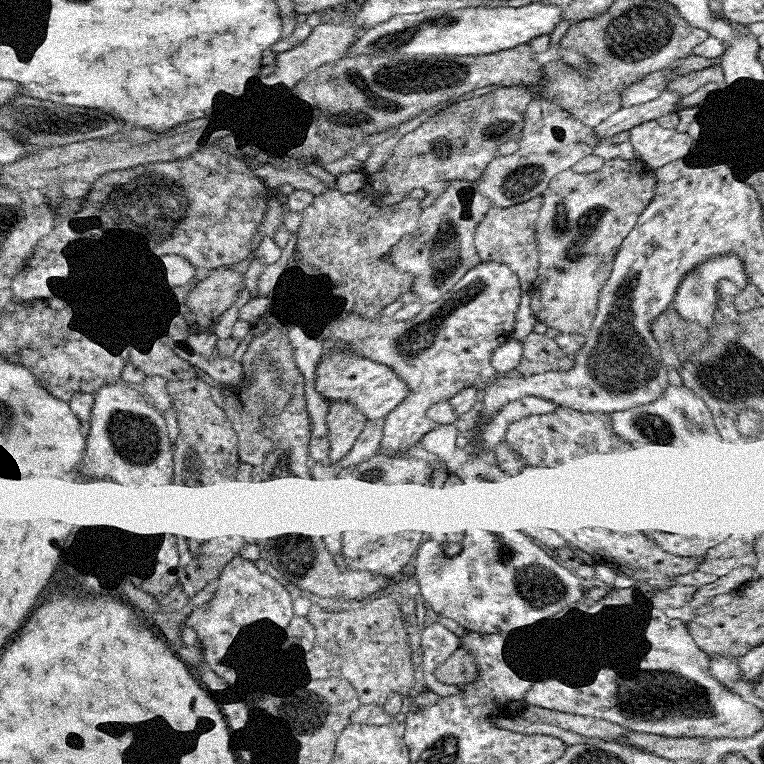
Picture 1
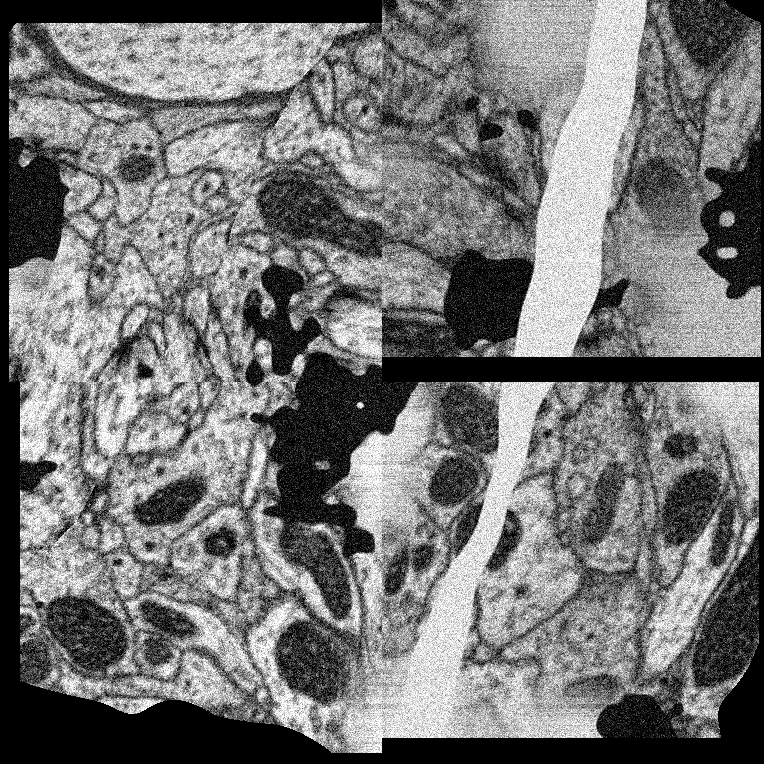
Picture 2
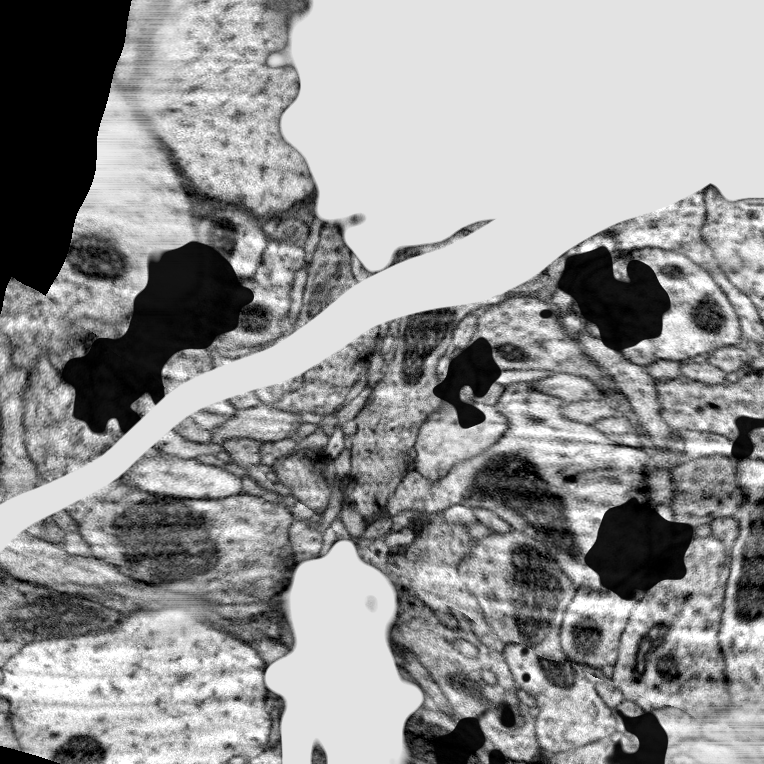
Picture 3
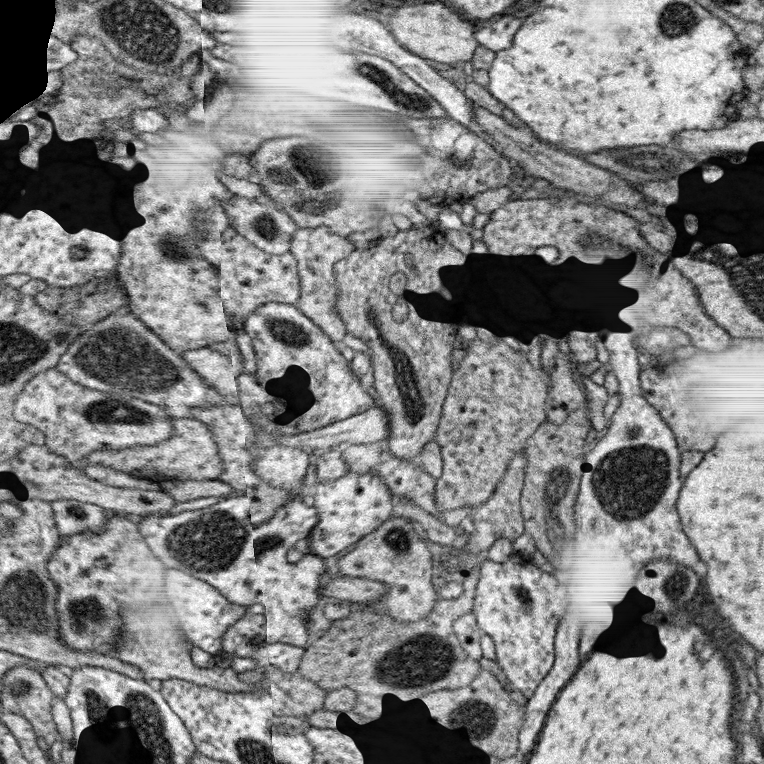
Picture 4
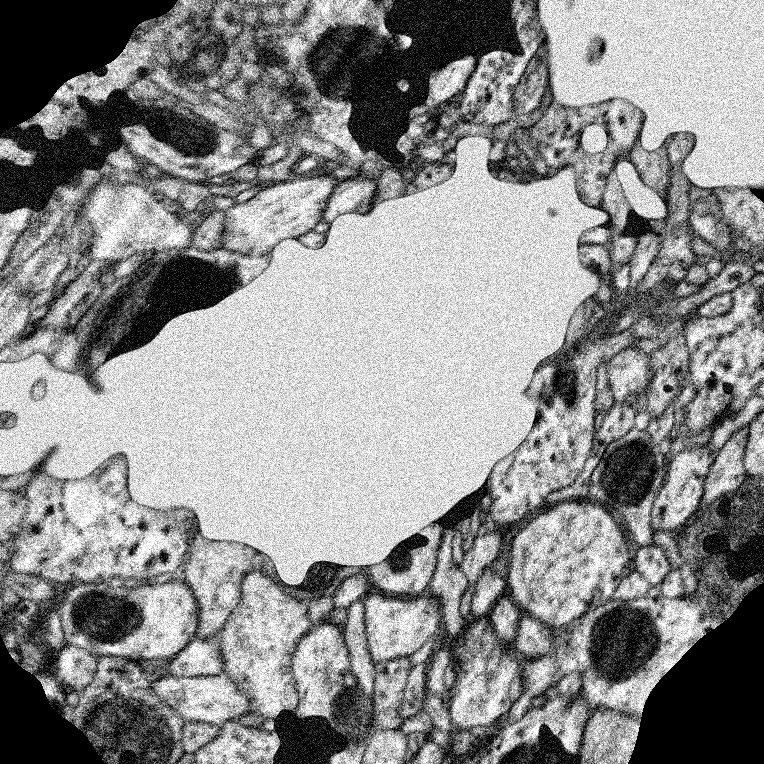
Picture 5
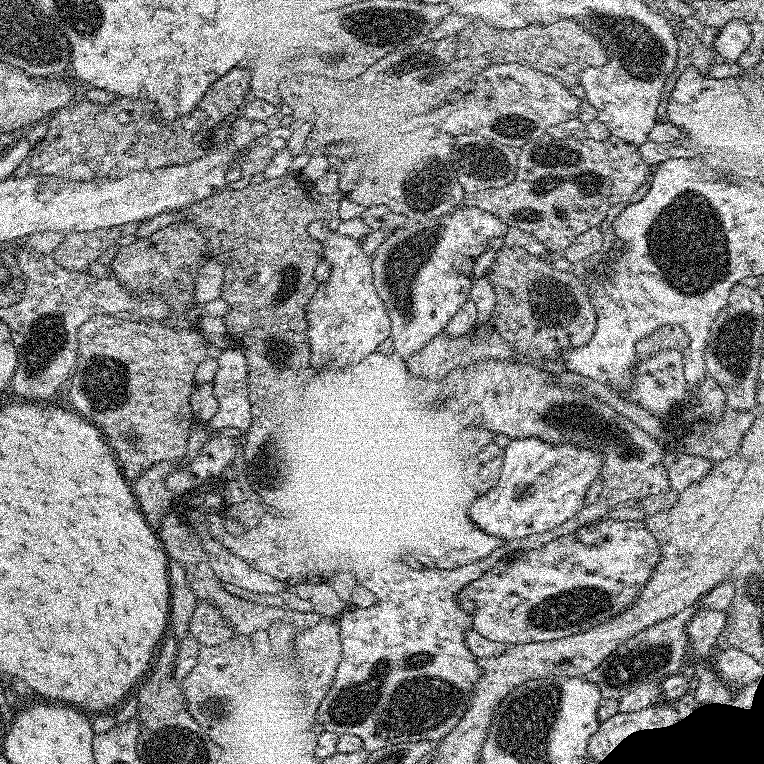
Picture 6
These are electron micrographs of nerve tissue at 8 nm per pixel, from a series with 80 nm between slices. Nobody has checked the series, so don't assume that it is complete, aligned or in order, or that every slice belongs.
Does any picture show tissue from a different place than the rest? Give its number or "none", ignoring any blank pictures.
5

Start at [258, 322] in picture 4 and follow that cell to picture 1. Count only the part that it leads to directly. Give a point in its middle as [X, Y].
[447, 347]

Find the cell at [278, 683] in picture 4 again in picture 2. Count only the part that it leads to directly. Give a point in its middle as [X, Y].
[101, 279]

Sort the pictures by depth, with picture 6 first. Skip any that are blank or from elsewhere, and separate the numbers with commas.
6, 2, 3, 1, 4

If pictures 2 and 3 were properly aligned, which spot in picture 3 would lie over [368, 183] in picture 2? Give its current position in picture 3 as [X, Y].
[379, 347]

